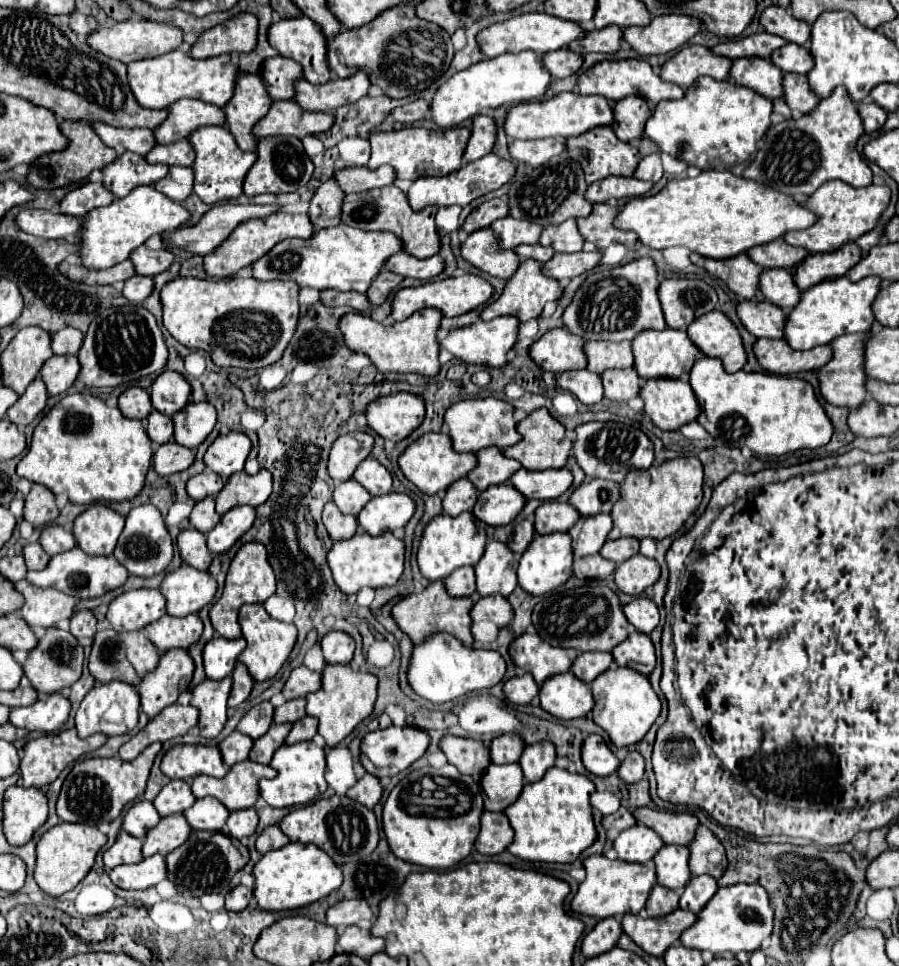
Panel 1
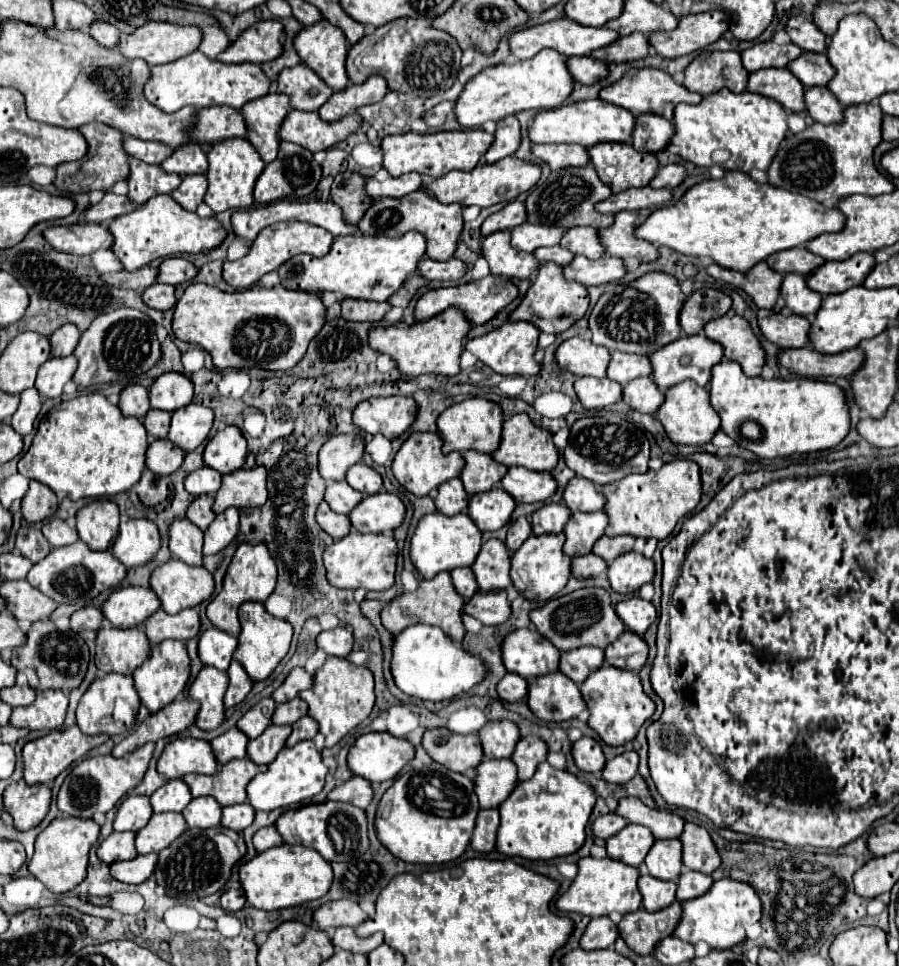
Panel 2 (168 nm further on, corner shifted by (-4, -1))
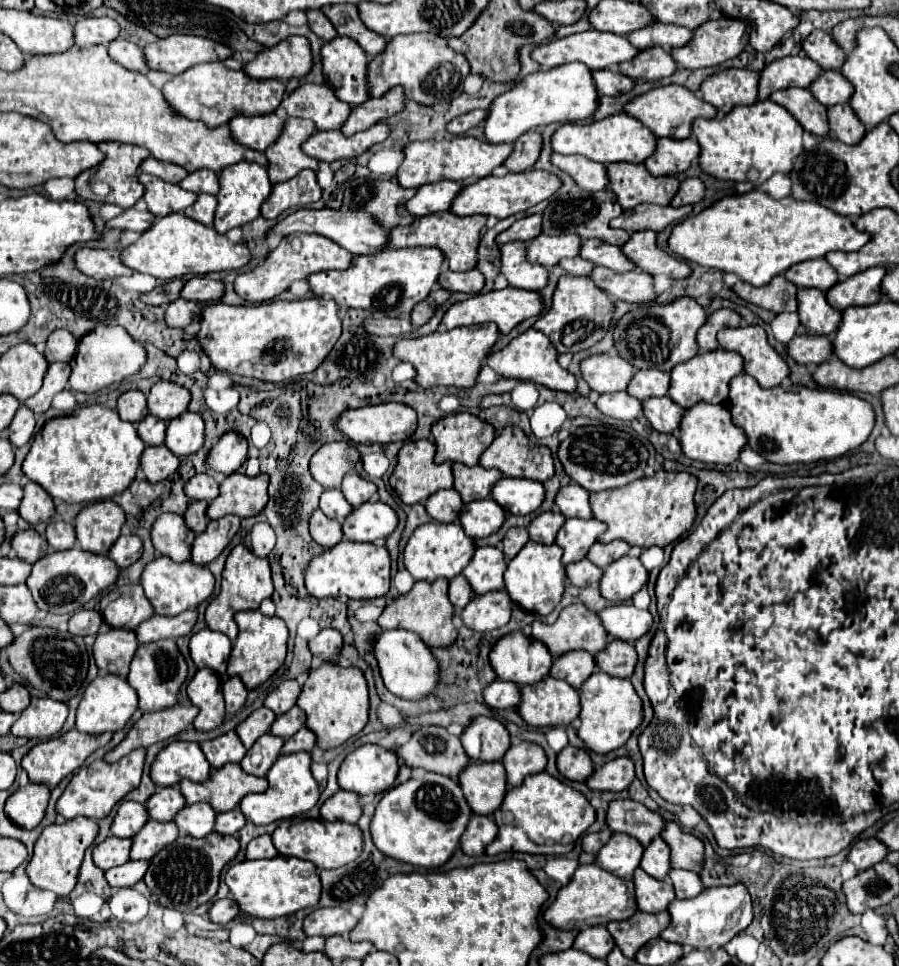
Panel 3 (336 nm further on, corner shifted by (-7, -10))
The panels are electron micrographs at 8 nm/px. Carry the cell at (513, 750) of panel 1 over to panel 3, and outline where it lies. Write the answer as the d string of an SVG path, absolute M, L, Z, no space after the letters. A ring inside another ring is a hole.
M475 716L461 734L461 744L471 762L501 760L511 746L507 728L489 716Z

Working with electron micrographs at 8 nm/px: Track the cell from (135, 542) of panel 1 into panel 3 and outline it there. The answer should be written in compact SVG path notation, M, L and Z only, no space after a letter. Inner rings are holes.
M119 536L117 542L109 550L109 558L117 564L117 568L127 568L135 564L141 556L141 540L137 536Z

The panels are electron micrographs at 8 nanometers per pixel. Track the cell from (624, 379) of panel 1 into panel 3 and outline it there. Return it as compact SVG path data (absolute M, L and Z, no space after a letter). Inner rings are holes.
M663 396L663 398L645 400L643 402L643 414L657 432L673 434L675 430L679 430L685 408L677 406L669 396Z

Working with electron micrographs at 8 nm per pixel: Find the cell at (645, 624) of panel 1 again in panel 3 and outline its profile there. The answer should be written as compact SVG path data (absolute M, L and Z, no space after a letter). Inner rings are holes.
M613 604L597 612L601 624L605 626L609 638L635 642L651 628L651 614L649 610L639 610L633 604Z

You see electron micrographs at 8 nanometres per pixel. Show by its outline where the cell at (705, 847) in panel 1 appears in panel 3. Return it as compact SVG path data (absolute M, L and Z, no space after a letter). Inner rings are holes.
M667 820L661 838L671 848L671 868L699 872L703 866L703 842L693 834L683 832L675 822Z

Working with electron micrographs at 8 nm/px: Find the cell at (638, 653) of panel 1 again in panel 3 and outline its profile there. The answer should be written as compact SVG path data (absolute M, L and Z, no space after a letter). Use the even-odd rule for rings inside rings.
M609 640L605 650L595 654L595 664L599 666L599 670L607 672L609 676L629 678L637 664L637 652L633 644L621 640Z

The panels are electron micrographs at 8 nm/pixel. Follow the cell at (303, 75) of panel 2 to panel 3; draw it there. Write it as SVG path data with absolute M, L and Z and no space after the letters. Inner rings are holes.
M303 84L293 94L289 94L283 104L287 116L309 118L317 124L317 130L337 130L349 118L351 106L341 102L329 86Z

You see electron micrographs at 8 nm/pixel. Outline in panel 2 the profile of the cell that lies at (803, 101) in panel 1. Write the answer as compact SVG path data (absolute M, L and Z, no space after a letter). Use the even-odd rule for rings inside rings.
M814 87L804 91L806 111L808 115L818 123L838 123L842 121L844 107L838 103L838 99L828 91L828 87Z

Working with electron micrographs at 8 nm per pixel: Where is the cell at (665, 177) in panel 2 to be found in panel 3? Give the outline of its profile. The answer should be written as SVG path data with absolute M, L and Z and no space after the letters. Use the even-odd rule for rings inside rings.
M687 178L681 182L681 188L677 192L677 196L673 198L673 206L685 206L685 204L697 204L705 198L705 186L699 178Z

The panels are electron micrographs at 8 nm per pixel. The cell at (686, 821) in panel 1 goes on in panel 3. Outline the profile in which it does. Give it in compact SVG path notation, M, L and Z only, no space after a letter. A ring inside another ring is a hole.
M611 800L607 808L607 826L613 832L625 832L647 846L661 834L665 820L635 800Z

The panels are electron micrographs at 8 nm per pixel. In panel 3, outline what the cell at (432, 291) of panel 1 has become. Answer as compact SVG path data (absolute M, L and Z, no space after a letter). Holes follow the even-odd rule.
M507 286L503 290L477 294L477 296L471 296L469 300L465 300L465 302L453 304L447 310L447 314L443 316L443 326L447 330L453 330L453 328L461 328L461 326L471 326L471 324L495 322L501 334L509 334L519 322L523 322L527 318L533 318L533 316L539 316L541 310L543 310L543 300L541 300L539 292L529 292L529 290Z

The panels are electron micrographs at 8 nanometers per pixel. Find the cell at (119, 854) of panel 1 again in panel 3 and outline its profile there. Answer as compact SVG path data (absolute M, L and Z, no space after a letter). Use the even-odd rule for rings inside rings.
M109 836L105 842L101 842L93 848L93 862L101 870L109 870L113 866L121 866L121 864L129 862L129 850L131 850L129 838Z

